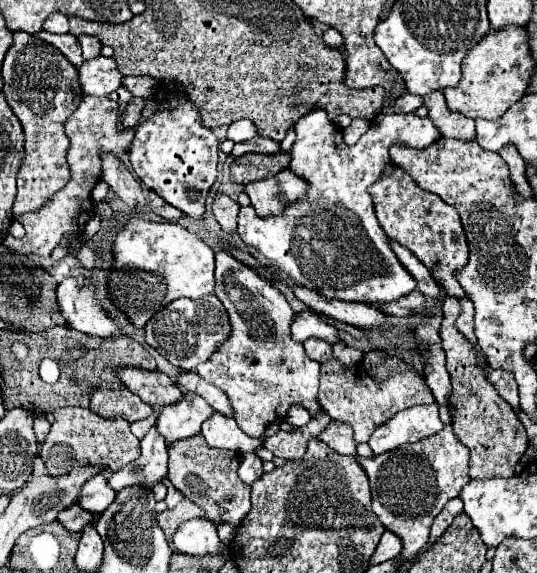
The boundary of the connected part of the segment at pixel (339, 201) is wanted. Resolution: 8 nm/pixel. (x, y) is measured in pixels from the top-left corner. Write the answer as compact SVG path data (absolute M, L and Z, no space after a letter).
M314 109L314 113L308 113L298 125L296 131L296 143L290 149L292 163L290 171L294 175L308 181L306 195L296 201L294 205L288 205L280 217L256 217L252 207L240 207L238 215L238 235L246 245L256 247L274 267L282 269L290 279L294 279L298 285L304 285L308 289L316 289L328 299L342 299L342 301L362 301L362 303L386 303L396 301L402 295L408 295L416 289L414 277L406 273L406 269L400 265L400 261L394 257L388 245L388 235L378 225L374 203L370 193L366 191L382 173L384 165L390 161L388 147L394 143L404 143L408 147L426 147L440 139L438 129L434 129L434 123L428 117L418 117L416 113L410 115L398 115L398 113L378 113L374 117L376 121L370 125L366 135L352 147L348 147L342 141L342 131L328 121L326 113L322 109Z

